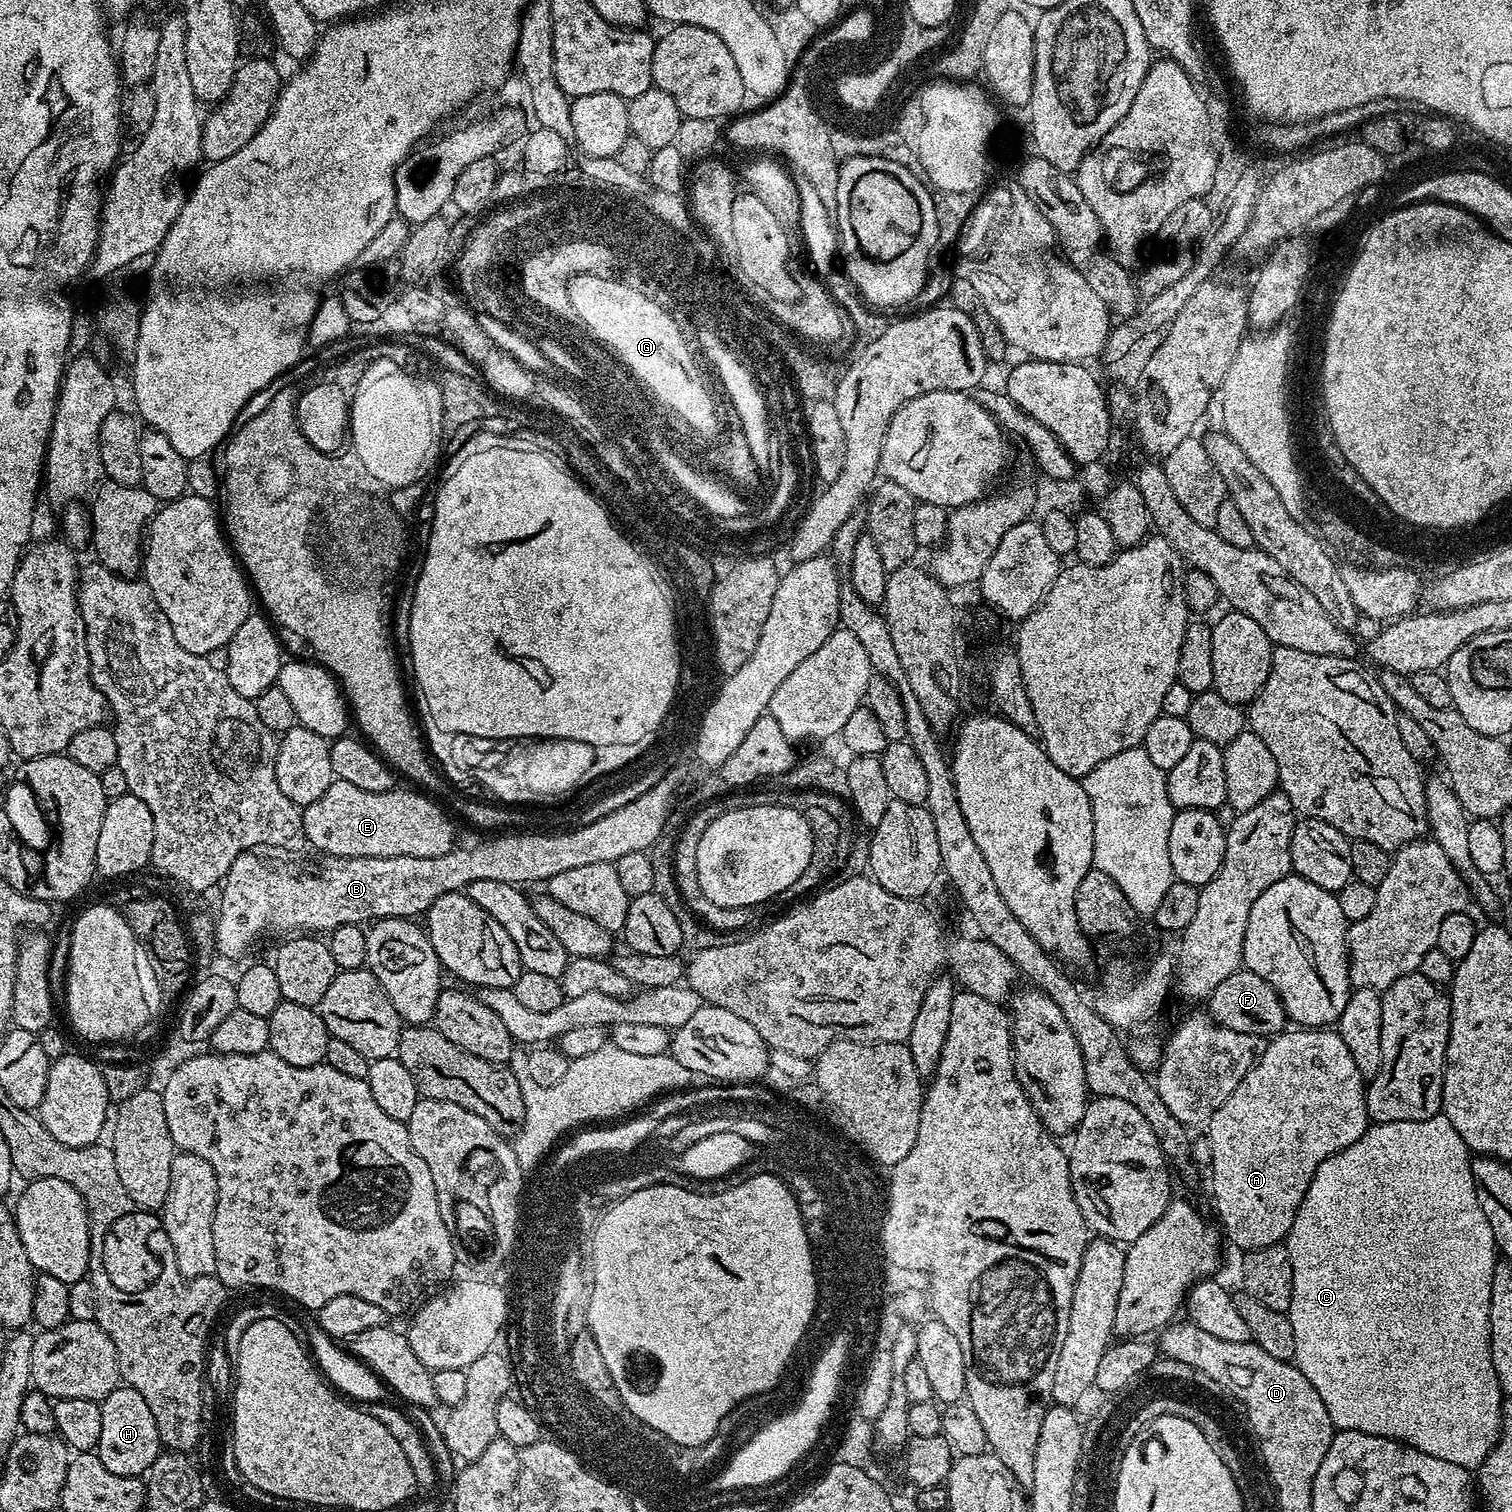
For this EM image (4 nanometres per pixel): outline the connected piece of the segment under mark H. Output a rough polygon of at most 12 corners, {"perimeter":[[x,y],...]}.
{"perimeter":[[138,1390],[99,1401],[95,1453],[110,1474],[143,1477],[162,1451]]}

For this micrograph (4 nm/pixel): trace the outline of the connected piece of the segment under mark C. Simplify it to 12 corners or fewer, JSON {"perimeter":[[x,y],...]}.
{"perimeter":[[1443,1114],[1369,1126],[1286,1247],[1333,1429],[1479,1469],[1494,1230]]}

